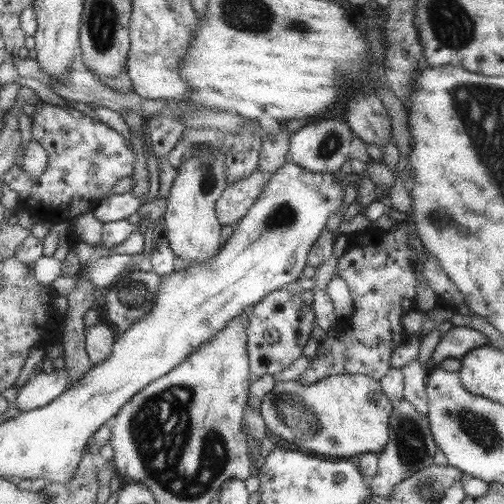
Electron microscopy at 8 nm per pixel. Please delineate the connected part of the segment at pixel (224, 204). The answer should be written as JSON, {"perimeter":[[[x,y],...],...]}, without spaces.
{"perimeter":[[[258,166],[253,170],[253,174],[242,180],[236,180],[234,184],[228,186],[215,204],[219,222],[226,226],[242,220],[247,210],[255,204],[260,194],[268,186],[270,180],[271,174],[260,170]]]}

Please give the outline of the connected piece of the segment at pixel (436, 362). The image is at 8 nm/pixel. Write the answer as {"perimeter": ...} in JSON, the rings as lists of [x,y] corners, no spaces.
{"perimeter":[[[448,327],[434,349],[432,367],[438,367],[447,358],[460,359],[472,349],[484,345],[488,345],[488,339],[480,331],[467,327]]]}

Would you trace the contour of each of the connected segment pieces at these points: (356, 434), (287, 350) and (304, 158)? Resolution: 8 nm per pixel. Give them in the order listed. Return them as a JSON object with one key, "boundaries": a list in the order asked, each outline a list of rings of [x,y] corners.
{"boundaries":[[[[333,374],[317,383],[276,380],[259,406],[270,432],[314,455],[333,459],[356,459],[359,454],[384,449],[390,438],[392,409],[393,404],[382,394],[380,384],[364,374]]],[[[276,290],[267,294],[246,314],[247,349],[251,355],[252,376],[256,379],[266,374],[275,375],[283,372],[302,357],[307,342],[315,328],[315,316],[312,305],[302,299],[301,293],[290,290]]],[[[321,119],[290,135],[288,159],[313,173],[335,173],[348,159],[354,132],[342,120]]]]}

